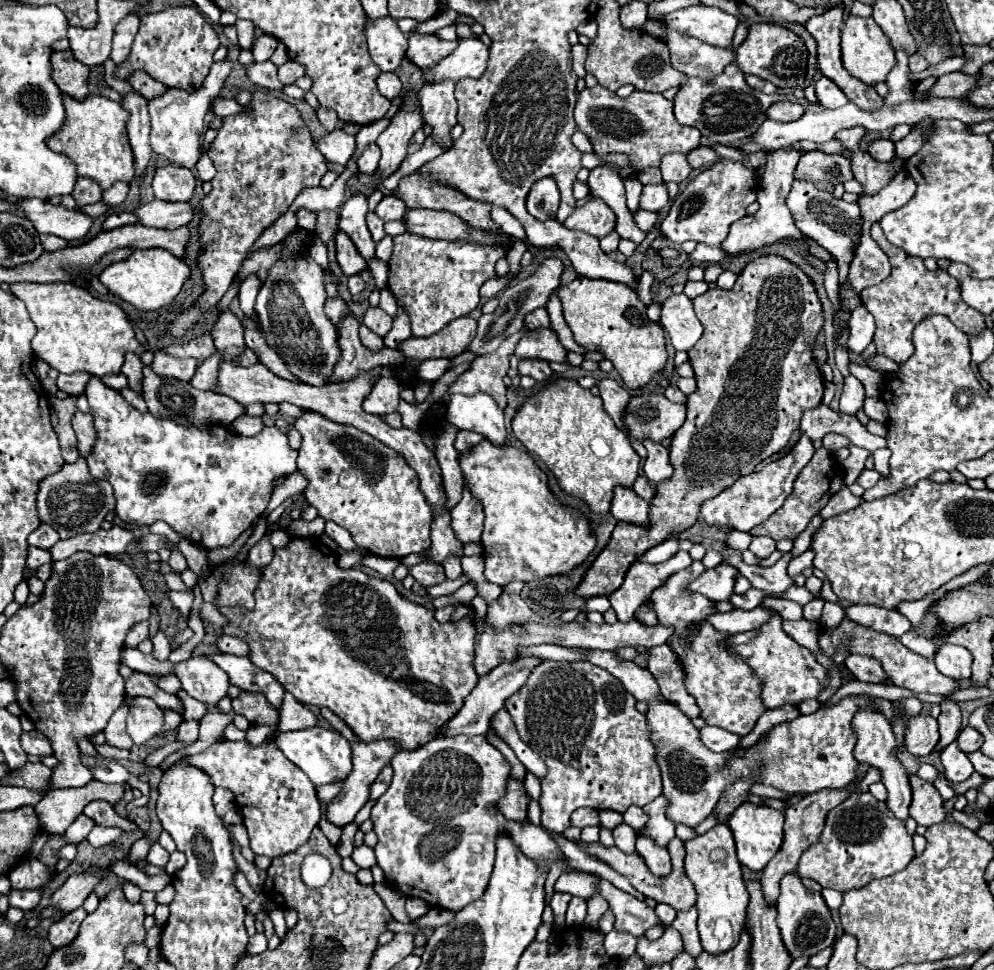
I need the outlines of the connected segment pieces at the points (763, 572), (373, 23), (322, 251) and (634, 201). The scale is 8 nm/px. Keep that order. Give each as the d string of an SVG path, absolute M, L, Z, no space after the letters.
M724 545L720 549L724 561L732 563L744 577L748 577L748 581L752 583L752 587L758 587L760 591L766 591L768 595L772 597L780 597L784 595L792 585L794 581L786 575L786 567L790 563L790 555L792 553L786 553L776 565L772 567L760 567L760 565L746 565L742 561L742 553L740 551L732 551L728 545Z
M390 15L384 19L366 19L364 35L374 63L382 71L394 71L408 49L408 39L398 29L396 21L390 19Z
M316 237L314 239L314 243L310 245L310 249L308 249L308 255L322 267L322 269L326 269L328 267L328 257L326 257L326 245Z
M628 177L624 179L624 187L626 187L626 199L628 199L628 207L630 211L638 211L638 199L642 193L642 183L636 177Z

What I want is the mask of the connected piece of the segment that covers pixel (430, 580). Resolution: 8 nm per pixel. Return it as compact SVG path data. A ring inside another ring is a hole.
M418 563L416 567L410 567L410 575L424 587L438 585L446 579L444 567L438 563Z

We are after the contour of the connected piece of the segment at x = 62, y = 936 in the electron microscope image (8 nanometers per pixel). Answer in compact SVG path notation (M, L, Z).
M80 907L80 909L76 909L76 911L64 915L64 919L56 921L56 923L50 927L50 931L48 931L50 943L52 943L54 947L64 947L64 945L68 945L68 943L78 935L78 927L80 927L80 923L84 921L86 915L88 915L88 913Z

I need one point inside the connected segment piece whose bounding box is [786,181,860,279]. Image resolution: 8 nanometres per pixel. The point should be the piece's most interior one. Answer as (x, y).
(831, 222)

